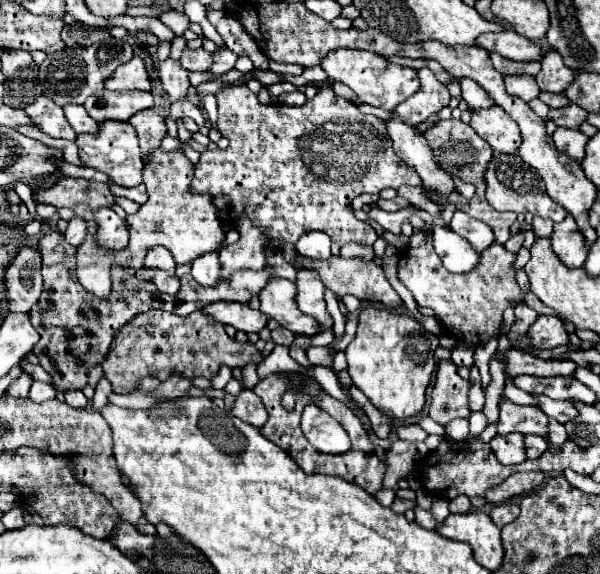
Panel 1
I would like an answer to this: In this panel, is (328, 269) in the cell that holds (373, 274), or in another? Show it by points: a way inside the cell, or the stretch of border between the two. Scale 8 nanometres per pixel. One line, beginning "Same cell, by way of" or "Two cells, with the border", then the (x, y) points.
Same cell, by way of (351, 272)

